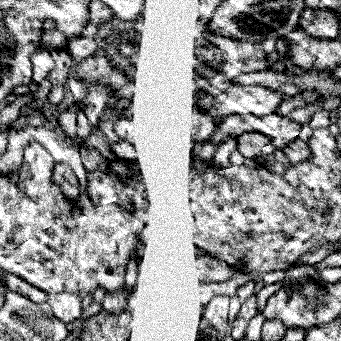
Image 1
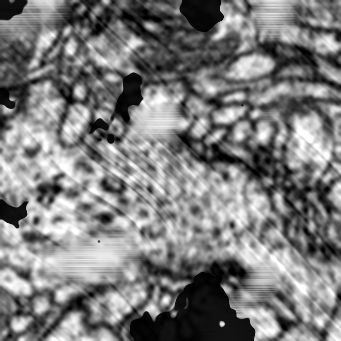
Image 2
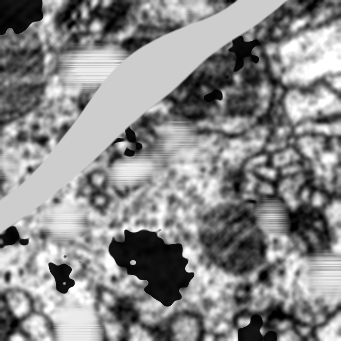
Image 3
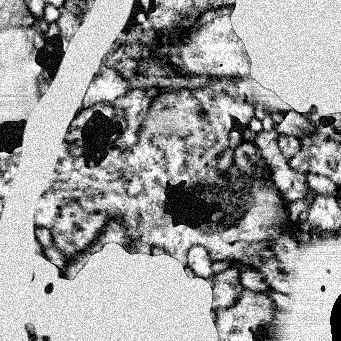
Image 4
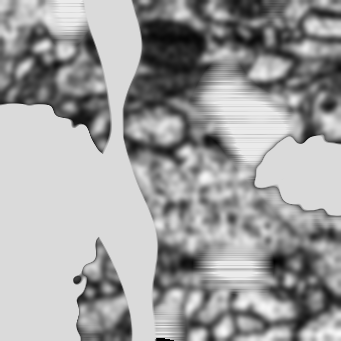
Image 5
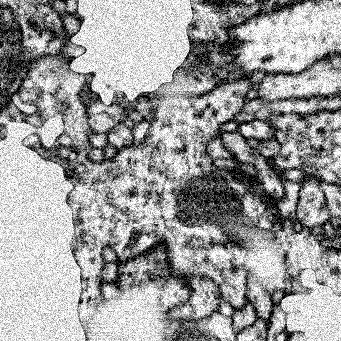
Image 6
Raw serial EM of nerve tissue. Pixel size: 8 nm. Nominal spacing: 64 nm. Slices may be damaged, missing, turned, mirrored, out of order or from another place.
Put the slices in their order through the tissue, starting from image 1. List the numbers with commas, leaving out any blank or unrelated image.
1, 5, 2, 3, 6, 4

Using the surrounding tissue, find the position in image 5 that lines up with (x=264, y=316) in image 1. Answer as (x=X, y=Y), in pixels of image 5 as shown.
(x=238, y=312)

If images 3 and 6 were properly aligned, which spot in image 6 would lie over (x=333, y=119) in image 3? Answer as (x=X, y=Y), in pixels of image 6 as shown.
(x=315, y=96)

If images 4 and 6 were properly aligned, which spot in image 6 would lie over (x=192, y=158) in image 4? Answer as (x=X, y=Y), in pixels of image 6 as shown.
(x=190, y=153)

